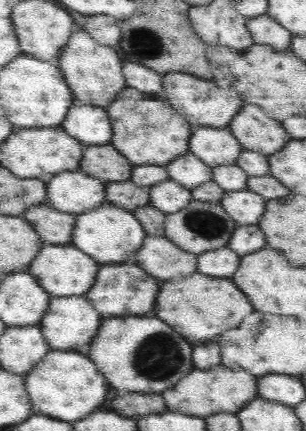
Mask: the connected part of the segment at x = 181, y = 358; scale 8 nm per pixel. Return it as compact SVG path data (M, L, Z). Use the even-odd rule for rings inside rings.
M111 317L101 323L99 333L91 340L89 357L95 361L97 369L105 375L111 387L117 389L119 395L125 391L161 393L173 387L193 369L191 351L193 347L157 317ZM155 373L167 373L167 375L155 375Z

